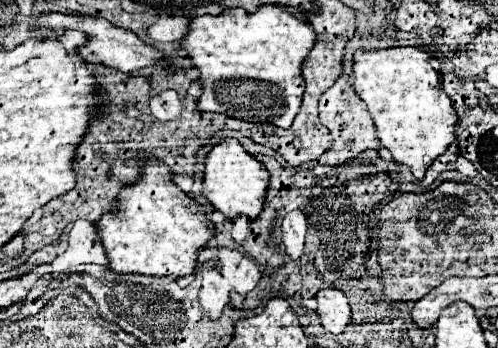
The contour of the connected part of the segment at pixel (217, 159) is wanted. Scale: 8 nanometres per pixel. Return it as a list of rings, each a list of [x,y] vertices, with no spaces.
[[[224,138],[222,142],[214,144],[206,154],[204,166],[202,196],[216,210],[220,210],[228,220],[238,214],[244,214],[248,218],[256,218],[260,214],[268,186],[268,170],[252,154],[248,154],[236,138]]]

